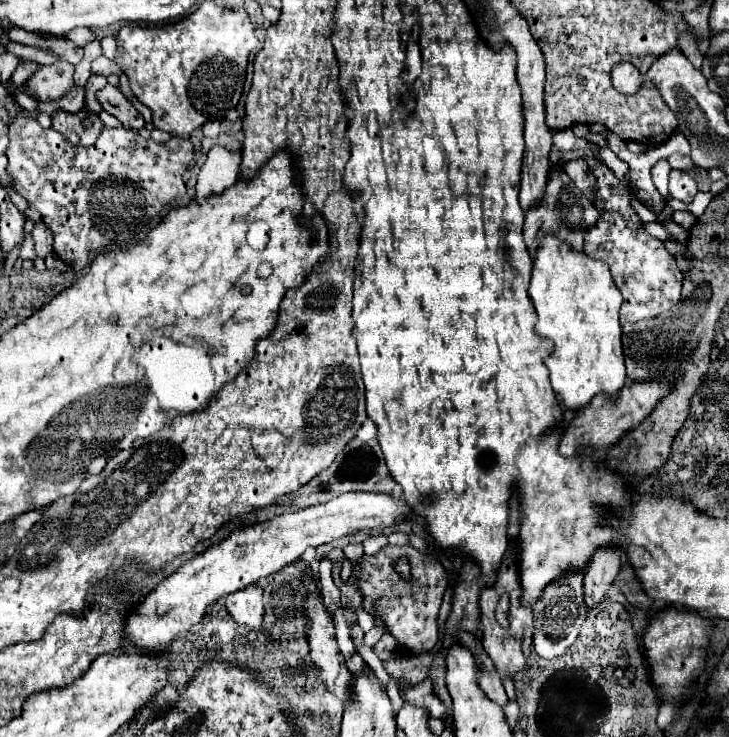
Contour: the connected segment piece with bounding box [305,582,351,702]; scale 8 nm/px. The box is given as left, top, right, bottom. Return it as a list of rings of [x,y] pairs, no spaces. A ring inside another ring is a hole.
[[[307,582],[309,600],[305,604],[305,614],[311,618],[311,626],[307,630],[311,660],[321,670],[321,678],[329,692],[339,696],[345,702],[345,686],[349,686],[351,672],[345,666],[345,658],[335,640],[335,626],[317,594],[317,586]]]

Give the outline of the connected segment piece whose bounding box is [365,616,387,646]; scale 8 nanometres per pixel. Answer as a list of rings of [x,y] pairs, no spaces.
[[[375,616],[375,624],[373,624],[373,628],[369,630],[369,632],[365,632],[365,644],[367,646],[373,646],[383,634],[385,634],[385,622],[383,622],[383,618],[381,616]]]

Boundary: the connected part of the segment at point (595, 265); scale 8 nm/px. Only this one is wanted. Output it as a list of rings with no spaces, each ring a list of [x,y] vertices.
[[[547,236],[533,260],[529,298],[537,310],[537,336],[553,342],[553,352],[547,356],[545,366],[563,406],[579,412],[597,394],[617,398],[627,380],[619,324],[623,298],[609,268],[583,252],[573,252],[555,236]]]

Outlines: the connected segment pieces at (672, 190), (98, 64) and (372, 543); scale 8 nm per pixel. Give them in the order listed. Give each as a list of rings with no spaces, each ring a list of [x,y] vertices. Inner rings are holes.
[[[671,170],[671,174],[669,174],[669,194],[671,194],[671,198],[677,198],[677,200],[689,204],[695,198],[697,192],[699,192],[697,182],[691,174]]]
[[[101,55],[92,62],[91,72],[104,75],[108,77],[110,74],[117,74],[120,76],[122,74],[121,69],[117,64],[105,56]]]
[[[373,534],[363,542],[363,548],[365,548],[367,556],[373,556],[373,554],[381,552],[385,546],[387,546],[387,536],[385,534]]]

